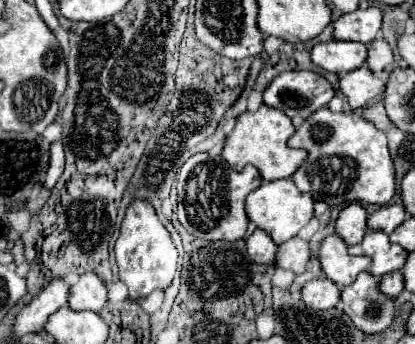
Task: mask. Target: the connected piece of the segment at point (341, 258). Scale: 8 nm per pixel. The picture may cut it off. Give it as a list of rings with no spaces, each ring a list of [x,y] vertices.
[[[332,234],[320,242],[318,260],[324,276],[338,284],[340,288],[352,284],[356,276],[362,270],[368,270],[368,258],[366,256],[350,256],[348,246],[340,236]]]

